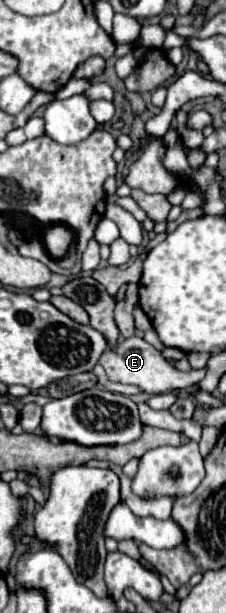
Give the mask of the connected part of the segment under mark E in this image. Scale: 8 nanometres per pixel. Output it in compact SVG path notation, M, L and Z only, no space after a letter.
M135 335L129 339L123 339L121 343L117 343L115 347L107 349L101 359L99 365L105 369L107 377L111 381L119 381L119 383L131 383L141 387L145 393L149 395L159 395L159 393L169 393L175 389L189 389L193 385L197 385L207 369L191 369L191 371L179 371L169 359L165 359L161 355L161 351L157 351L153 345L149 345L143 337Z

